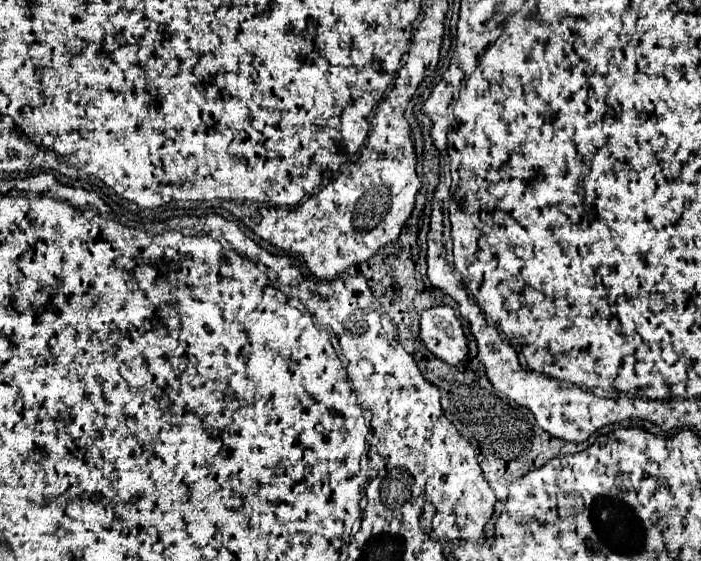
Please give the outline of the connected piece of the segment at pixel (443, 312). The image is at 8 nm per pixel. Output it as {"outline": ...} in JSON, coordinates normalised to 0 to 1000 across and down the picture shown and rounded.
{"outline":[[[621,545],[603,556],[601,606],[612,627],[638,649],[655,649],[669,627],[658,570],[641,545]]]}

